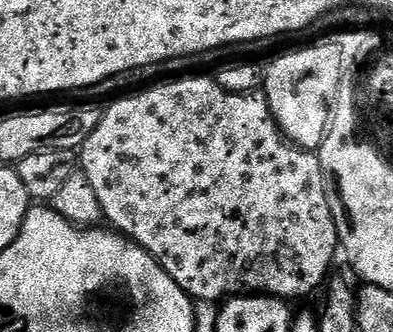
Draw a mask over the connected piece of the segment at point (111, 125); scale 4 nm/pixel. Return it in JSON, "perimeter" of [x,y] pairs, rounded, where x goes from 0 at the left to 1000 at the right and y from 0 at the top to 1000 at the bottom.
{"perimeter":[[[453,229],[440,241],[422,241],[415,259],[374,256],[369,265],[354,268],[349,277],[323,280],[318,289],[300,289],[277,310],[280,322],[260,331],[260,358],[254,373],[244,373],[244,398],[234,398],[234,410],[224,410],[224,422],[214,431],[204,455],[204,518],[224,542],[224,554],[234,554],[234,566],[244,578],[244,602],[254,602],[254,627],[260,630],[262,660],[293,696],[308,699],[323,717],[336,717],[354,729],[389,777],[399,777],[402,789],[427,819],[427,831],[438,831],[438,843],[448,843],[473,886],[514,916],[555,916],[567,904],[583,901],[588,892],[684,892],[690,898],[715,898],[720,904],[740,904],[738,898],[768,898],[776,886],[789,886],[799,870],[817,864],[832,846],[835,828],[842,822],[840,798],[850,789],[850,762],[863,762],[865,732],[860,723],[860,678],[850,660],[850,623],[845,617],[845,584],[830,575],[830,548],[835,560],[835,527],[819,506],[819,488],[809,479],[807,461],[786,452],[766,449],[743,428],[730,428],[728,413],[712,401],[702,361],[687,334],[687,316],[677,298],[674,280],[649,277],[644,283],[593,283],[588,271],[565,262],[562,244],[534,238],[534,229]]]}

